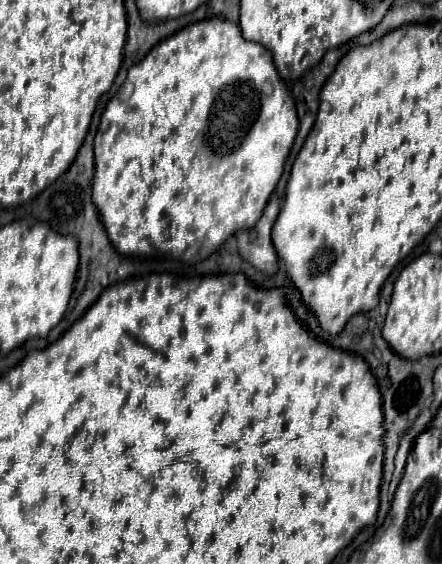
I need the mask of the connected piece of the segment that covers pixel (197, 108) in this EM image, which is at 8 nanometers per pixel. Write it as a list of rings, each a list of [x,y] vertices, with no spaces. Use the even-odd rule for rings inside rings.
[[[208,18],[208,20],[188,24],[180,32],[168,36],[156,48],[152,48],[140,64],[130,68],[124,84],[106,104],[106,110],[100,118],[100,126],[94,138],[96,166],[92,176],[92,202],[98,208],[100,220],[106,228],[106,234],[112,246],[122,256],[150,256],[154,252],[172,252],[182,262],[188,262],[188,264],[206,260],[216,248],[224,244],[228,236],[232,236],[238,230],[252,228],[258,222],[272,190],[276,188],[284,172],[284,162],[296,138],[296,132],[298,132],[298,116],[296,116],[294,100],[276,72],[272,54],[266,50],[266,46],[244,40],[238,24],[232,24],[224,18]],[[264,82],[270,82],[274,86],[272,94],[264,94],[262,90]]]

